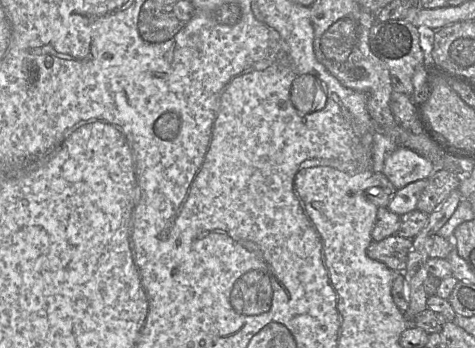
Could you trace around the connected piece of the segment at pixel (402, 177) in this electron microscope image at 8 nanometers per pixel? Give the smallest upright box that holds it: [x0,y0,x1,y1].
[382,146,435,190]

